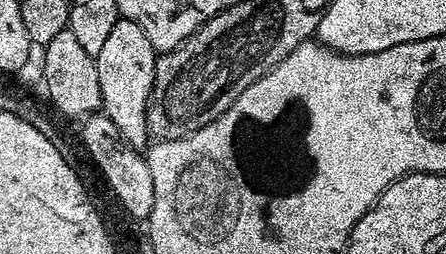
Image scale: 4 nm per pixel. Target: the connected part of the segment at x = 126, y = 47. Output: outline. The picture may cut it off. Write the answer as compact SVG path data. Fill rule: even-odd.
M121 17L112 28L107 43L100 48L100 53L96 56L100 73L101 110L112 121L112 125L120 129L126 144L135 149L145 148L146 139L151 138L150 96L154 93L158 56L159 52L154 50L152 41L148 41L148 33L144 33L144 29L136 25L136 21L128 21Z

